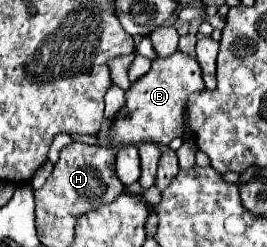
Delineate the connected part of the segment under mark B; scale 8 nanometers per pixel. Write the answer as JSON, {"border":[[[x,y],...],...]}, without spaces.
{"border":[[[172,53],[170,57],[158,57],[152,61],[152,69],[130,85],[126,91],[126,105],[120,109],[112,123],[112,143],[114,145],[140,145],[156,143],[168,145],[172,139],[184,135],[184,113],[186,103],[192,93],[204,89],[200,65],[194,57],[186,53]]]}

